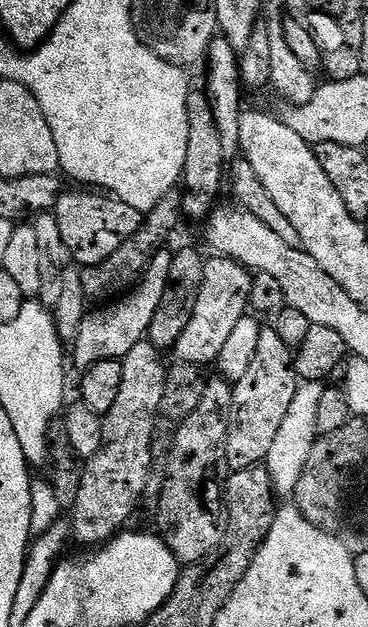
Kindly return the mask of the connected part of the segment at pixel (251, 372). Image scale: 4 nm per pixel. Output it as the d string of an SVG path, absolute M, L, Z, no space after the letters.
M262 326L259 343L255 345L255 355L251 357L247 373L243 373L238 383L232 384L233 412L229 415L229 436L225 442L225 461L230 472L264 464L267 453L271 453L271 445L287 417L291 401L295 401L299 386L297 371L293 368L293 356L294 352L283 341L283 337L273 331L272 326Z

